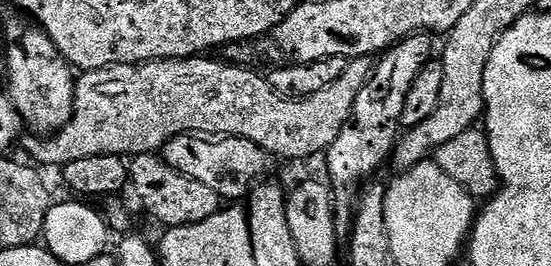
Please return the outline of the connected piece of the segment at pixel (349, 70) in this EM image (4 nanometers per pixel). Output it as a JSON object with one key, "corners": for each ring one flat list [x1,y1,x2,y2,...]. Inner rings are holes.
{"corners":[[193,57,190,59,153,59,150,63,115,63,113,67,103,67,97,71,85,71,76,79,76,100,72,105,72,116,68,123,58,132,47,137,28,137,24,147,28,150,27,158,35,161,37,164,45,163,48,167,56,167,62,169,70,161,79,161,82,157,102,157,103,155,119,155,121,157,135,157,137,155,146,155,156,153,163,148,165,143,174,138,176,135,203,135,205,137,231,137,233,139,249,139,251,143,257,143,263,151,267,151,269,156,280,159,308,159,311,155,323,156,327,152,330,145,334,145,334,141,338,141,338,133,342,133,342,129,346,125,346,121,350,117,350,113,354,109,354,101,356,95,362,89,362,85,366,85,366,81,372,75,374,66,371,58,350,59,345,62,342,69,342,77,338,77,338,81,330,81,330,85,326,85,326,89,318,89,318,93,314,93,310,97,302,97,301,99,287,99,282,97,268,84,267,78,263,74,259,75,253,68,248,65,237,65,227,61,221,61,216,57]]}

